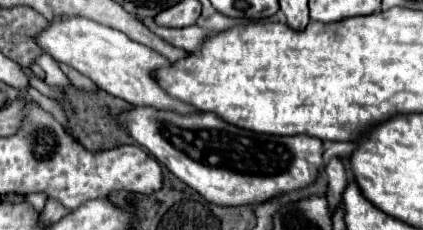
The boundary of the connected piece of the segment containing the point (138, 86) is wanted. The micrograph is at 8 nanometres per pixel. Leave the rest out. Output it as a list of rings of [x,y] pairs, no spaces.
[[[58,16],[48,22],[48,26],[36,34],[36,44],[50,54],[56,62],[64,62],[76,68],[80,74],[88,76],[98,88],[106,90],[108,94],[126,100],[134,106],[152,106],[158,110],[176,110],[176,112],[196,112],[192,106],[182,104],[168,96],[152,78],[152,72],[168,60],[154,50],[132,42],[128,36],[114,28],[106,28],[98,22],[86,20],[82,16]]]

